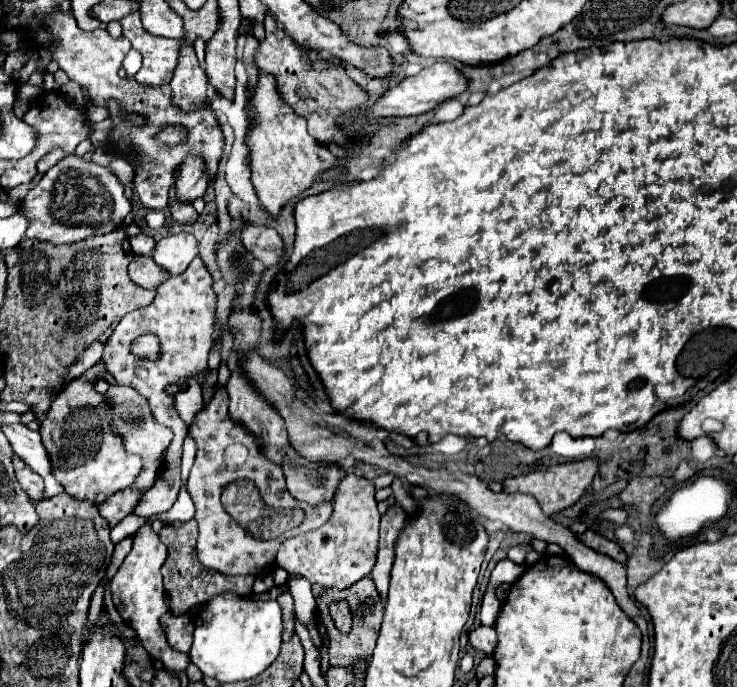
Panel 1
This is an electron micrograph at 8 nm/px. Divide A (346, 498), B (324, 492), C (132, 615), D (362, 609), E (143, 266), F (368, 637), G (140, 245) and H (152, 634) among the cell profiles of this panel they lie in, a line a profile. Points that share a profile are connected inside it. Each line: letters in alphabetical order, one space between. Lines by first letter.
A
B
C H
D F
E
G

